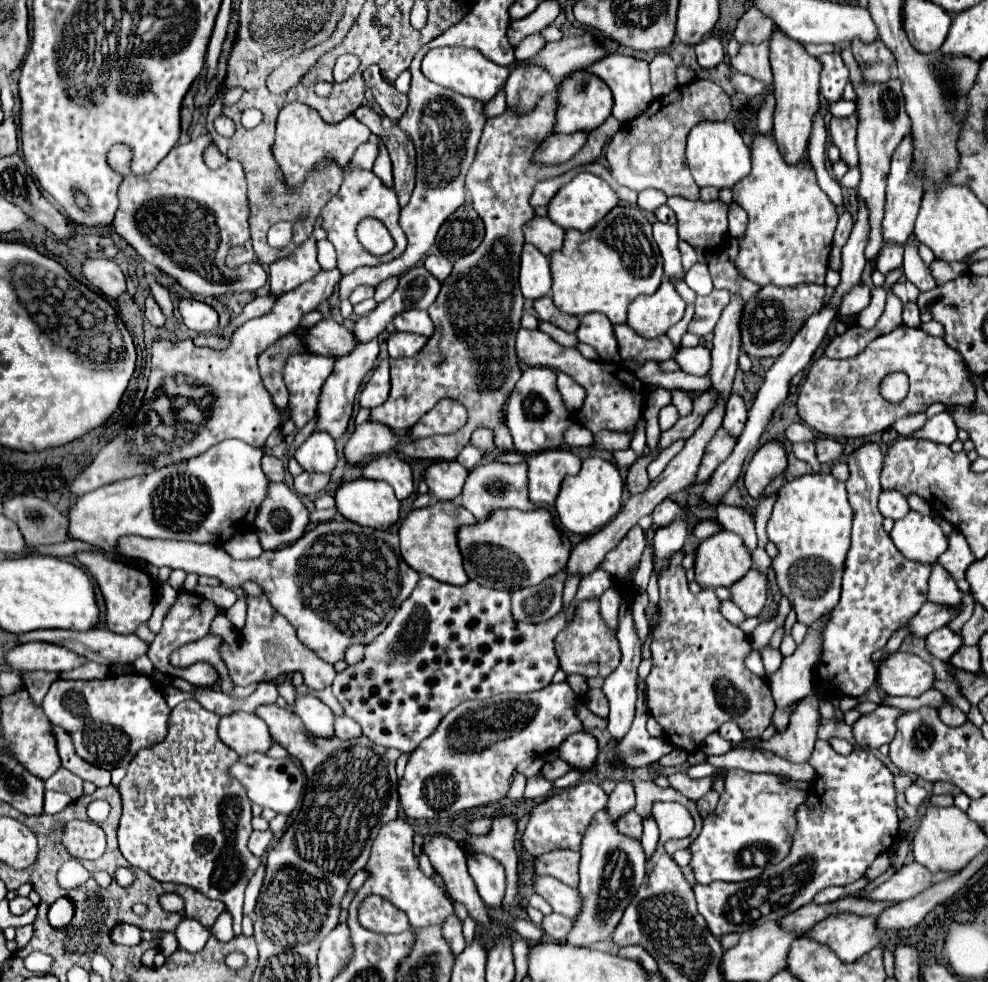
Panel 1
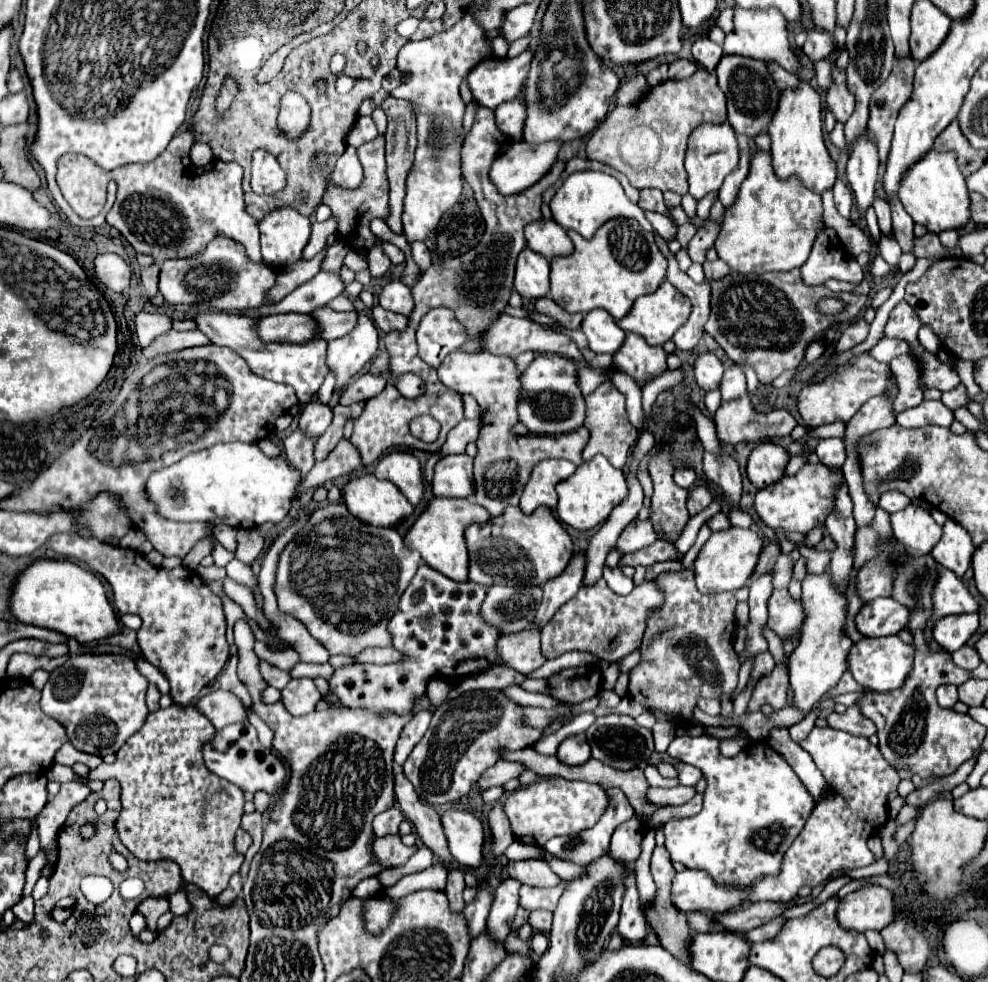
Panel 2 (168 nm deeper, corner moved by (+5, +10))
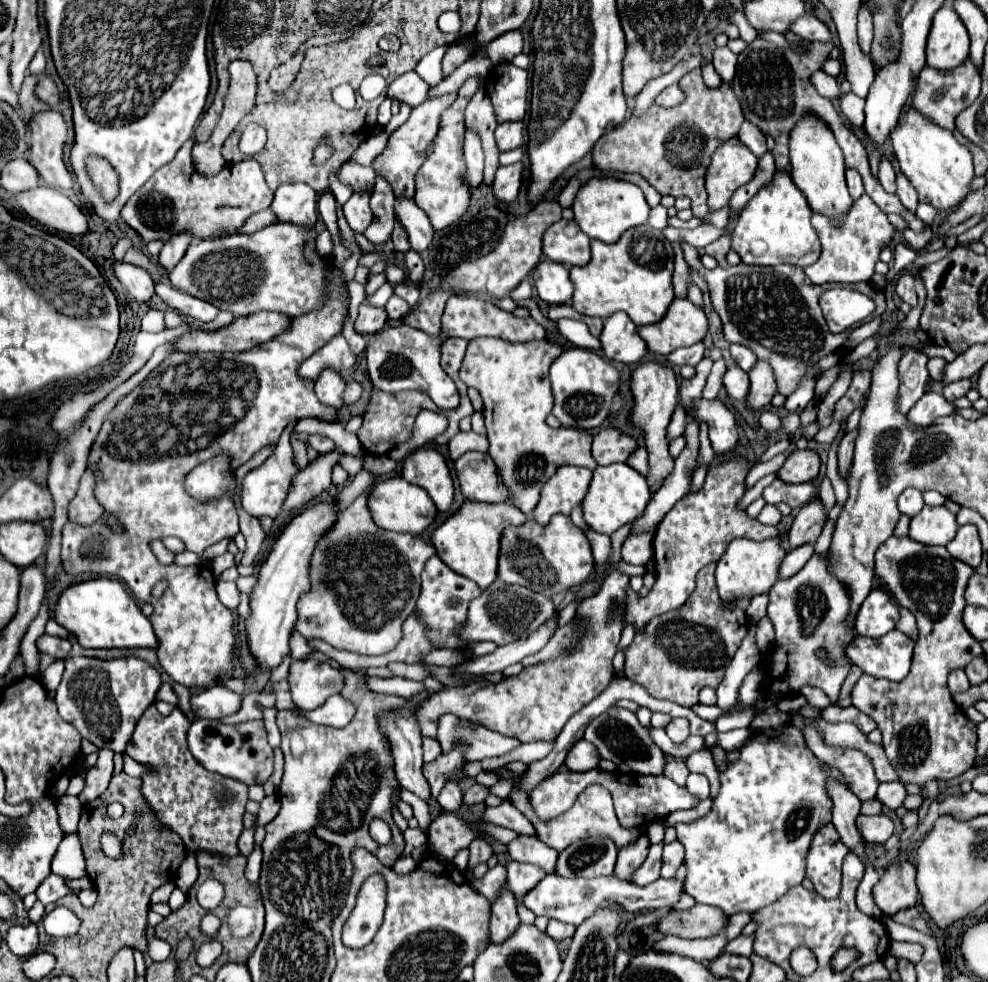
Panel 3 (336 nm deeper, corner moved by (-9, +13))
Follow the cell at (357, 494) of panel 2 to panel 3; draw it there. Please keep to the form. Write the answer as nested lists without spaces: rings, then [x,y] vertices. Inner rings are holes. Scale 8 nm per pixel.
[[[401,477],[375,483],[373,491],[369,493],[369,507],[371,507],[375,523],[385,531],[395,531],[395,533],[421,535],[437,517],[437,507],[427,495],[427,491],[423,491],[417,485],[407,483]]]

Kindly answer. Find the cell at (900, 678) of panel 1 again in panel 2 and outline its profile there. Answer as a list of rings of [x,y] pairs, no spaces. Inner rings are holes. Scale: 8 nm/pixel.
[[[899,636],[865,638],[851,646],[847,660],[849,660],[849,670],[853,678],[863,688],[875,690],[875,692],[889,692],[889,690],[897,690],[899,686],[903,686],[905,680],[909,678],[913,670],[913,660],[915,660],[915,648],[905,644]]]

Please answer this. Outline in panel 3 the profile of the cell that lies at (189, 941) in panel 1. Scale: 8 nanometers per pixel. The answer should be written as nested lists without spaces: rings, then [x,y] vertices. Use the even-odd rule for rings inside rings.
[[[187,851],[185,855],[185,861],[181,863],[179,871],[177,871],[177,877],[175,877],[175,885],[181,887],[183,891],[187,891],[197,879],[197,861],[195,861],[195,855],[191,851]]]

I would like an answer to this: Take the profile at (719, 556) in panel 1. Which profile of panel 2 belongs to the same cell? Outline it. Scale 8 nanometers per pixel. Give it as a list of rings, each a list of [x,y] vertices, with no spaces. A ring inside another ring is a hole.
[[[727,528],[713,532],[711,538],[705,542],[701,548],[697,560],[695,560],[695,580],[699,590],[713,590],[717,592],[735,592],[743,588],[749,582],[749,576],[753,574],[753,568],[757,564],[757,556],[763,548],[763,540],[757,532],[753,530],[743,530],[743,528]]]

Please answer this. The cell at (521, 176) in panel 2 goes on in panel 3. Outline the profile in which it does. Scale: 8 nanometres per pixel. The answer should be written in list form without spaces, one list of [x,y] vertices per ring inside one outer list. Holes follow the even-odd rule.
[[[511,163],[497,169],[493,181],[493,195],[499,201],[511,203],[517,199],[517,191],[521,187],[521,171],[523,171],[521,163]]]

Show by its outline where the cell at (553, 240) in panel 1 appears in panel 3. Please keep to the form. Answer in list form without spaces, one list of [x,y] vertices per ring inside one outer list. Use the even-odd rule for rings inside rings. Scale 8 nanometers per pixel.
[[[565,219],[553,223],[543,237],[543,253],[547,259],[563,263],[563,265],[587,265],[591,259],[589,239],[577,229],[573,235],[567,231],[569,223]]]

